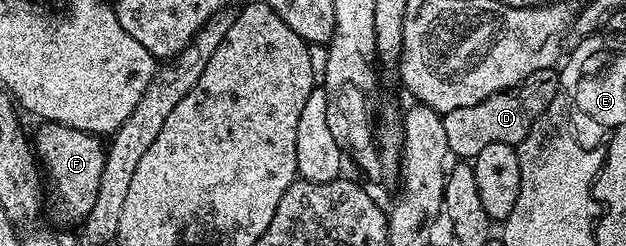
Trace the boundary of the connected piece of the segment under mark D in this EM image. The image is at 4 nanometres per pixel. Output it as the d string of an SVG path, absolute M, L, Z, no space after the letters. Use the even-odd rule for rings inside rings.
M541 69L531 73L513 89L503 90L479 104L457 108L443 115L449 152L454 157L457 155L458 159L471 160L488 144L505 143L518 146L528 135L529 128L539 121L541 115L547 113L549 104L560 90L558 73L554 69Z

